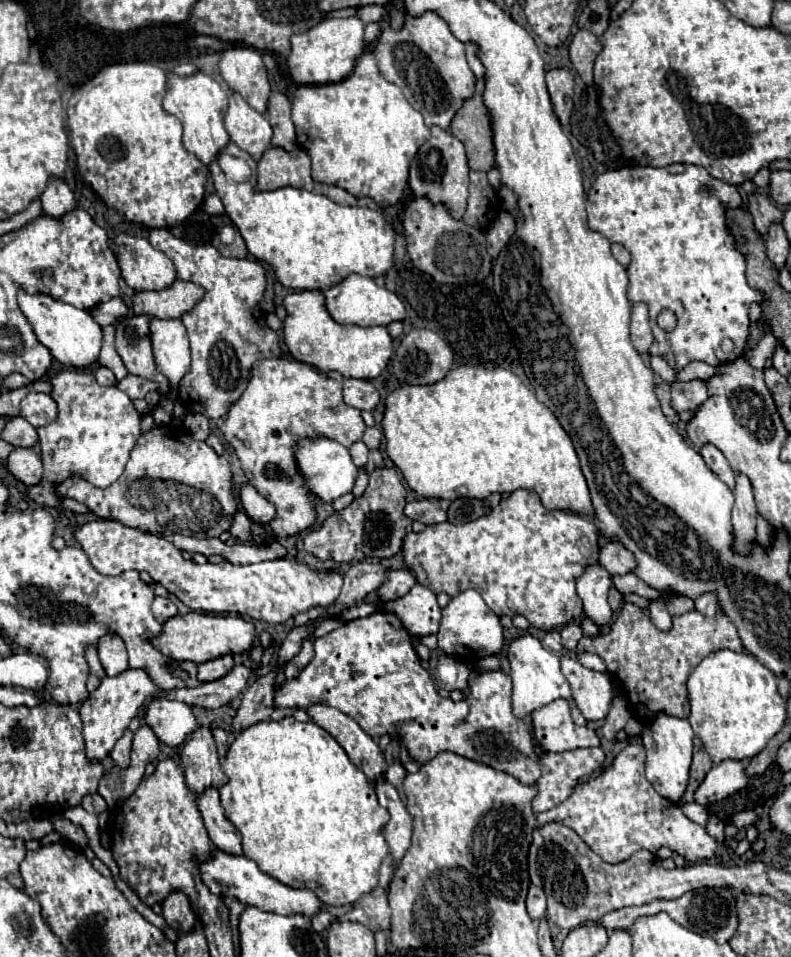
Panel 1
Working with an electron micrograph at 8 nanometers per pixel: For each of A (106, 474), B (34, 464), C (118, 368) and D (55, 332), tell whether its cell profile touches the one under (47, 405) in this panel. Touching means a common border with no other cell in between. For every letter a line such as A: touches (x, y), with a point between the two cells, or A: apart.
A: touches (57, 412)
B: apart
C: apart
D: apart

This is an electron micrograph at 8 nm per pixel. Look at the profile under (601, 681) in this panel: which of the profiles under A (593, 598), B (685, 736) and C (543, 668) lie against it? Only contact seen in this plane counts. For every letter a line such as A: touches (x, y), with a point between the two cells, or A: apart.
A: apart
B: apart
C: touches (564, 676)

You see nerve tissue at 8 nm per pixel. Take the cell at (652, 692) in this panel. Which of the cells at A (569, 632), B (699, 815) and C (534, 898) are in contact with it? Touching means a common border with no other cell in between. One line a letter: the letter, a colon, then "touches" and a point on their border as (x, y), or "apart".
A: touches (577, 644)
B: apart
C: apart

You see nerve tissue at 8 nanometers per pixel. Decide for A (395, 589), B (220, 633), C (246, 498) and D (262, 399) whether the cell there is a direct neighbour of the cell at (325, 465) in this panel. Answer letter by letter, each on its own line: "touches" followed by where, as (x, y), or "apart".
A: apart
B: apart
C: apart
D: touches (298, 464)

